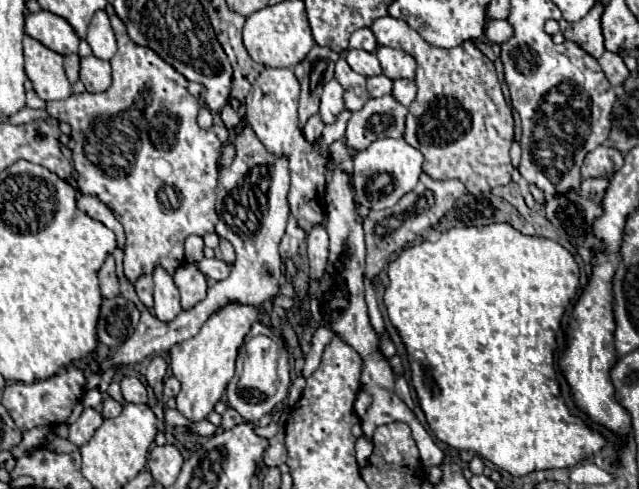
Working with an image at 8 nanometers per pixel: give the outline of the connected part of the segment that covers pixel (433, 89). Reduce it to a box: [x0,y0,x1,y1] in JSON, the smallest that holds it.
[371,17,513,193]

